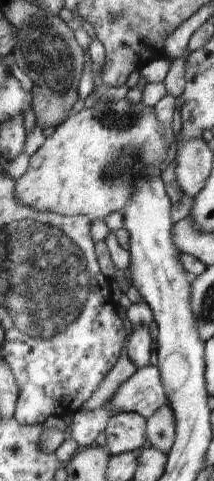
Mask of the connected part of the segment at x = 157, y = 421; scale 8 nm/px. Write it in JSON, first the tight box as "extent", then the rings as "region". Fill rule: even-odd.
{"extent":[147,405,175,456],"region":[[[163,405],[147,418],[147,433],[151,446],[167,456],[175,439],[175,416],[169,405]]]}

